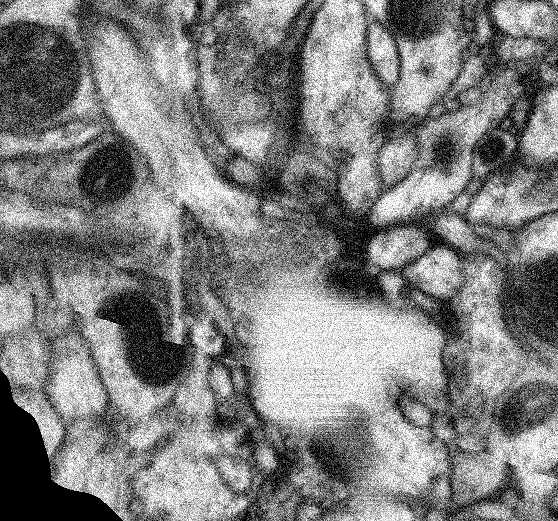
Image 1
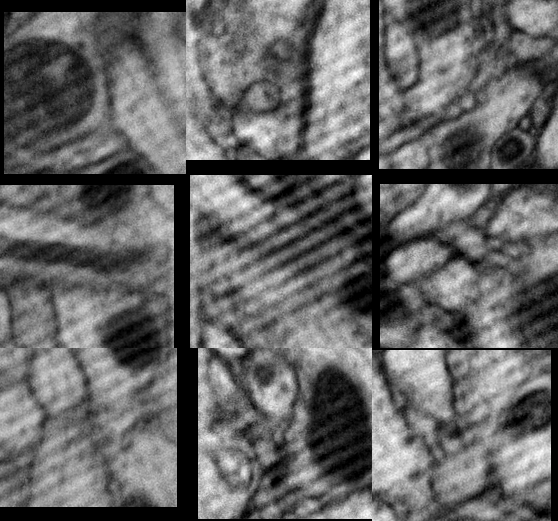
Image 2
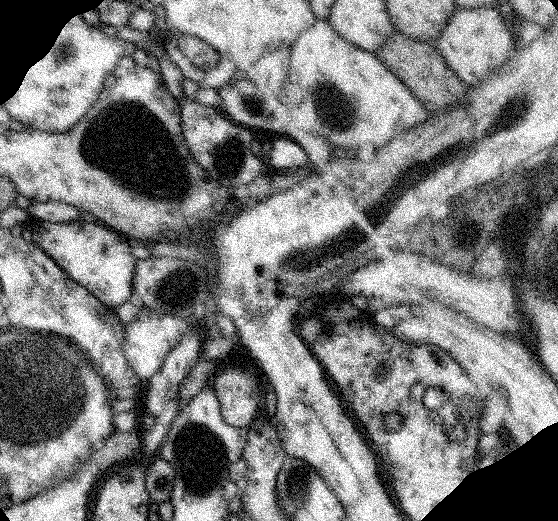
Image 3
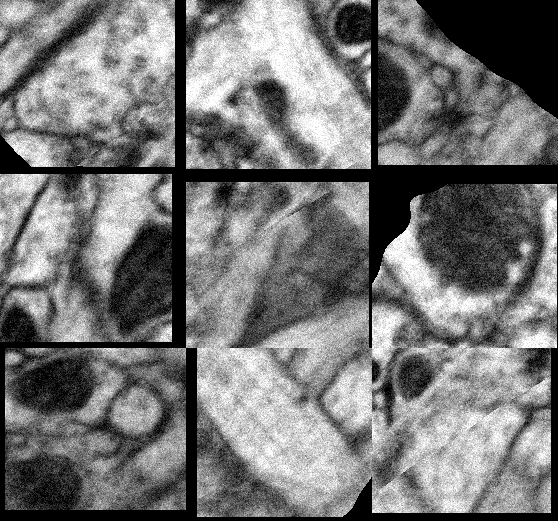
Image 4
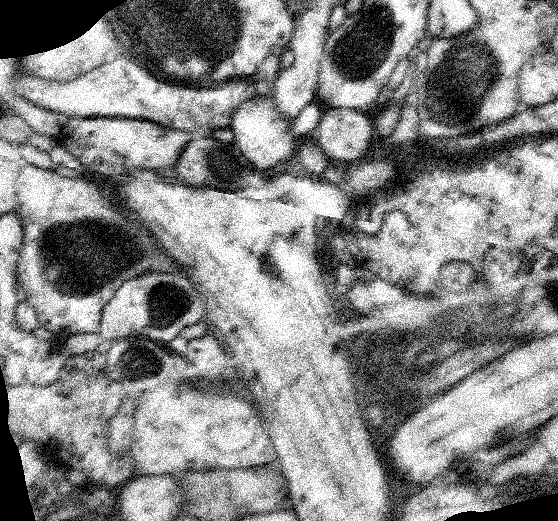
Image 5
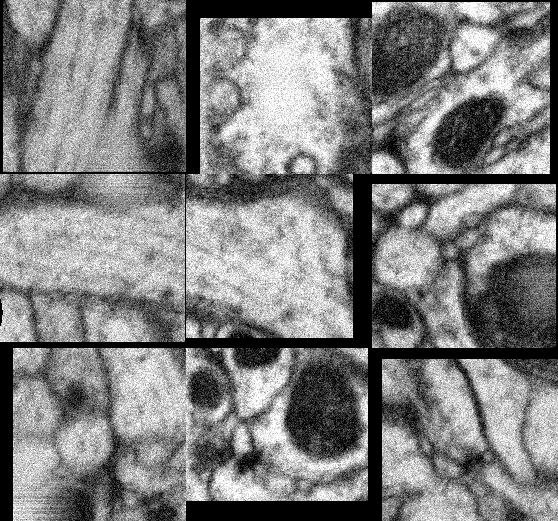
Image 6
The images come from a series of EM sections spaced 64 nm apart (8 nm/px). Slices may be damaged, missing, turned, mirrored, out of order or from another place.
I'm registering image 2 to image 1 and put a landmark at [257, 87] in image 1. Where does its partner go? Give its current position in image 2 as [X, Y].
[267, 78]

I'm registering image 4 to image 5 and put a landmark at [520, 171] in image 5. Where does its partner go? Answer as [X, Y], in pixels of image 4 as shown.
[67, 68]

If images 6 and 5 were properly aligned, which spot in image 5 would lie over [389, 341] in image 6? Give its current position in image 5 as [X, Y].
[194, 173]

